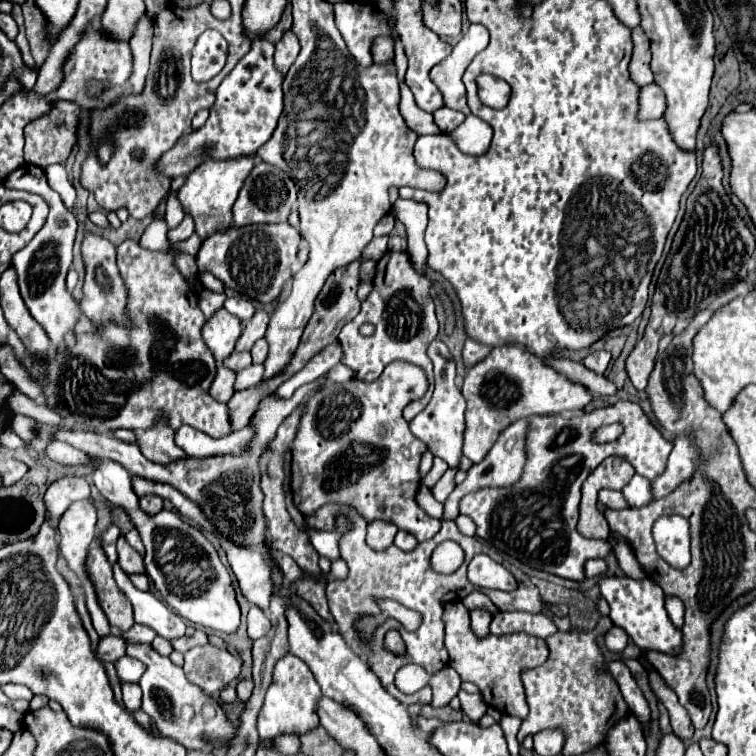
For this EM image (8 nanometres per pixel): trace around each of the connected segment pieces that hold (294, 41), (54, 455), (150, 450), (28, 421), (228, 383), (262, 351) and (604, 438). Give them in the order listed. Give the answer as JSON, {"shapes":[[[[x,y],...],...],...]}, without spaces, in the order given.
{"shapes":[[[[292,30],[284,32],[282,40],[276,44],[276,54],[274,54],[274,60],[276,60],[276,66],[282,68],[282,72],[286,74],[288,68],[294,64],[296,56],[300,52],[300,44],[298,44],[298,38]]],[[[52,442],[52,444],[48,446],[48,456],[50,456],[52,460],[60,462],[60,464],[66,464],[66,466],[78,466],[78,464],[90,462],[90,458],[88,458],[84,452],[72,448],[72,446],[66,444],[66,442]]],[[[160,420],[156,428],[140,432],[138,444],[140,444],[142,454],[148,460],[162,466],[168,466],[170,462],[186,458],[186,452],[174,444],[174,432],[172,428],[168,428],[168,424],[164,424],[164,420]]],[[[16,414],[12,418],[12,426],[10,426],[22,440],[30,442],[34,436],[36,436],[36,420],[30,418],[30,416],[22,416],[22,414]]],[[[220,364],[218,374],[210,388],[212,396],[216,396],[216,400],[220,400],[220,402],[228,402],[234,396],[234,380],[236,380],[236,372]]],[[[262,338],[262,340],[258,340],[258,342],[254,344],[254,348],[252,348],[252,358],[254,358],[254,362],[258,364],[258,362],[264,362],[266,356],[268,356],[268,342]]],[[[610,424],[610,426],[604,426],[604,428],[600,428],[596,434],[594,434],[594,440],[596,442],[614,442],[618,436],[622,434],[622,428],[620,428],[620,424]]]]}

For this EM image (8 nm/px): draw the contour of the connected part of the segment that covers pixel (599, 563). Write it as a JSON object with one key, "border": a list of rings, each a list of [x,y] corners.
{"border":[[[588,560],[588,564],[584,565],[586,577],[602,576],[604,572],[608,572],[608,564],[604,560]]]}

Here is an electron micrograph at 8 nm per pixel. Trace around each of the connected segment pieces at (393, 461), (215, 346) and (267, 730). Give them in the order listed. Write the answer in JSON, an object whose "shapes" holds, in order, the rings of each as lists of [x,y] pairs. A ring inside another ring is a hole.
{"shapes":[[[[394,360],[384,368],[380,386],[364,388],[364,398],[356,394],[346,398],[310,398],[292,444],[290,486],[296,508],[302,514],[312,514],[322,504],[348,502],[368,522],[374,518],[394,522],[418,542],[434,538],[440,530],[440,520],[428,516],[416,502],[420,488],[418,466],[426,444],[410,432],[402,416],[404,406],[412,398],[422,398],[426,390],[424,368]],[[350,398],[354,398],[354,404]]],[[[224,308],[218,310],[202,328],[204,342],[208,344],[208,348],[212,348],[212,354],[216,356],[218,364],[232,354],[240,334],[242,334],[242,322]]],[[[286,654],[276,662],[274,684],[266,692],[264,706],[258,714],[258,732],[260,738],[276,738],[282,734],[304,734],[320,724],[316,716],[316,700],[322,696],[320,686],[314,680],[310,668],[294,654]],[[310,680],[310,682],[308,682]]]]}

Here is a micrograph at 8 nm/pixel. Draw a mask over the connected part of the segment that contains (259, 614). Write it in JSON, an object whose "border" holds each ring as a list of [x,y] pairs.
{"border":[[[252,606],[250,612],[248,612],[248,636],[250,636],[252,640],[258,640],[258,638],[264,636],[270,628],[272,628],[270,618],[268,618],[258,606]]]}

